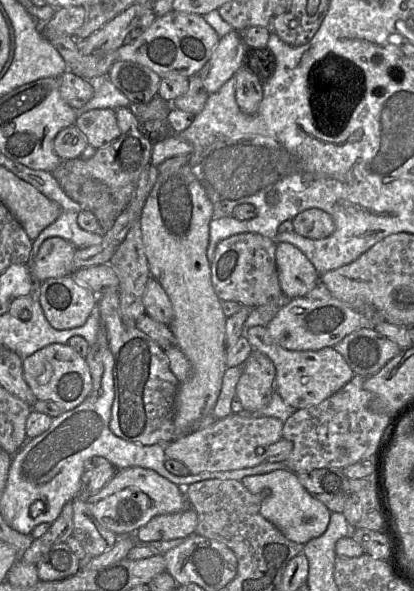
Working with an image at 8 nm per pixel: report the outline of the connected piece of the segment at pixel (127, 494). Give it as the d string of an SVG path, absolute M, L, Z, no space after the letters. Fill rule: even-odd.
M131 467L117 470L110 482L88 498L89 509L96 520L117 535L130 535L153 517L191 508L185 489L163 478L153 470Z

